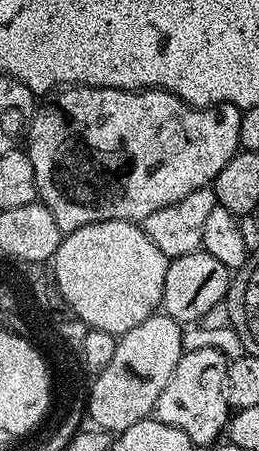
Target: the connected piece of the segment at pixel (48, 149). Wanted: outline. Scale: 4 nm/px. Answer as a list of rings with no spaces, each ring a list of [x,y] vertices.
[[[73,86],[53,93],[51,97],[35,107],[32,121],[26,131],[26,152],[30,156],[30,164],[34,164],[34,180],[39,201],[44,203],[50,212],[54,212],[54,220],[58,220],[58,228],[62,232],[86,228],[86,224],[98,224],[102,220],[126,220],[137,224],[143,223],[146,216],[158,212],[158,208],[167,208],[169,204],[178,204],[182,196],[190,196],[190,192],[198,192],[211,187],[215,183],[218,172],[230,164],[230,160],[241,149],[240,129],[242,128],[242,111],[239,106],[220,102],[216,106],[191,106],[168,90],[119,90],[118,88],[102,88],[101,86]]]

